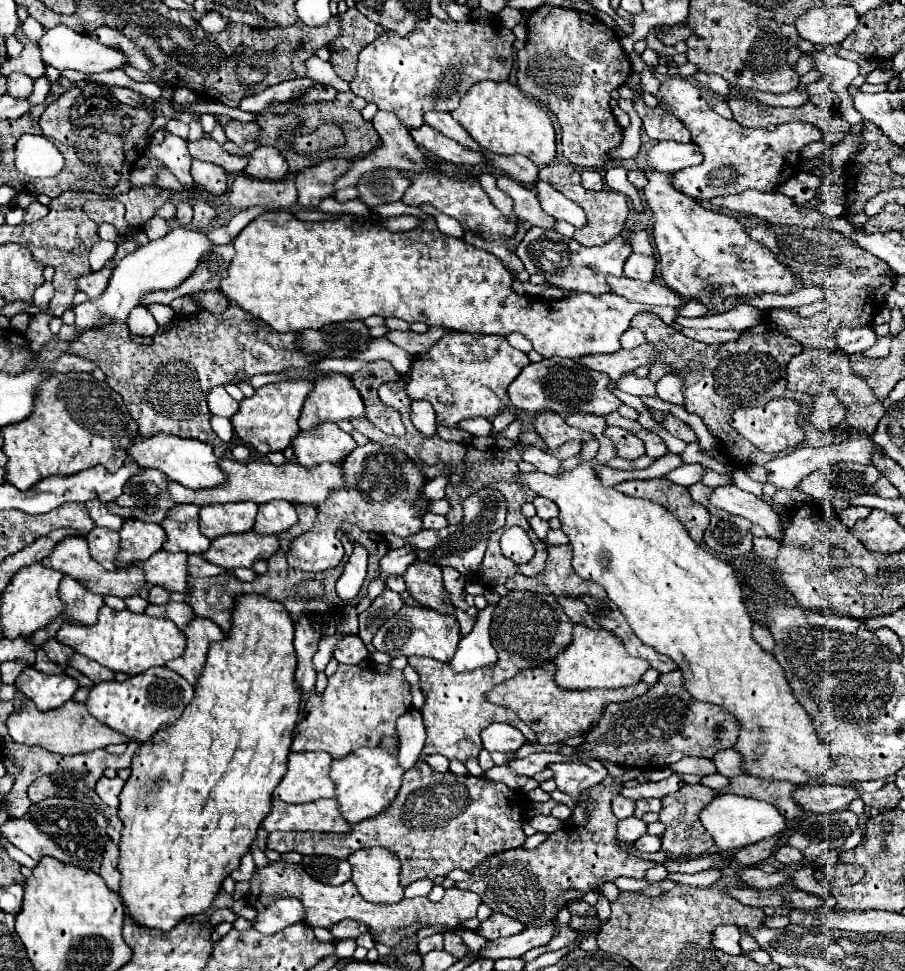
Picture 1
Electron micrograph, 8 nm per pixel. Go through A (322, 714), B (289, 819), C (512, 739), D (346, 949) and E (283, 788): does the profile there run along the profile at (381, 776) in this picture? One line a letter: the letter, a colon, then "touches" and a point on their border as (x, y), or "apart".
A: touches (354, 750)
B: touches (339, 811)
C: apart
D: apart
E: touches (331, 778)

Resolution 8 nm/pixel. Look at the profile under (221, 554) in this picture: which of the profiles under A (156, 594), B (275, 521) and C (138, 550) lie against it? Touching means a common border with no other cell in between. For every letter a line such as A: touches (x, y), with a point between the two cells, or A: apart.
A: apart
B: touches (263, 533)
C: apart

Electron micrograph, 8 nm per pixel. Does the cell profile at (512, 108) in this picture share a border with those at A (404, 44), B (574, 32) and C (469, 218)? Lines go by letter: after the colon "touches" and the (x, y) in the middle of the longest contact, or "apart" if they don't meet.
A: touches (474, 84)
B: touches (534, 99)
C: apart

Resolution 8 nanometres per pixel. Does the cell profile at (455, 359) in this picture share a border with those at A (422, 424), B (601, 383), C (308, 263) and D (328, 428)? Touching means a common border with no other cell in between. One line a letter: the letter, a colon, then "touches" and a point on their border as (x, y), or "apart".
A: touches (431, 406)
B: touches (511, 382)
C: touches (476, 332)
D: apart

